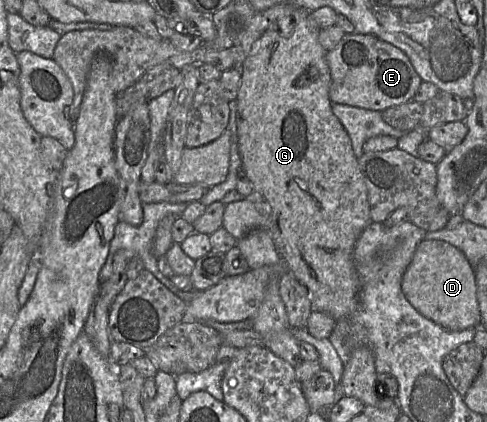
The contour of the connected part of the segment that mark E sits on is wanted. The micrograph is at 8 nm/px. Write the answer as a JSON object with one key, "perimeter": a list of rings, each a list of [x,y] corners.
{"perimeter":[[[346,34],[334,49],[327,51],[326,59],[331,72],[332,103],[381,112],[412,100],[422,82],[402,50],[370,34]]]}

